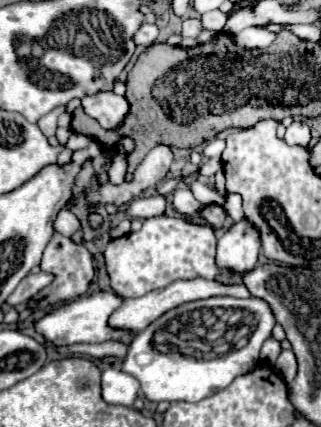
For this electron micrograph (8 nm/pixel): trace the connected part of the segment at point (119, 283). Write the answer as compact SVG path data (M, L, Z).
M156 216L142 222L142 228L138 232L130 232L126 236L114 238L108 242L104 250L104 264L106 272L110 276L112 290L122 298L136 298L144 296L152 290L166 288L168 284L176 280L194 280L194 278L206 278L206 280L218 280L222 270L216 266L216 236L210 226L190 224L184 218L172 218L172 216Z

